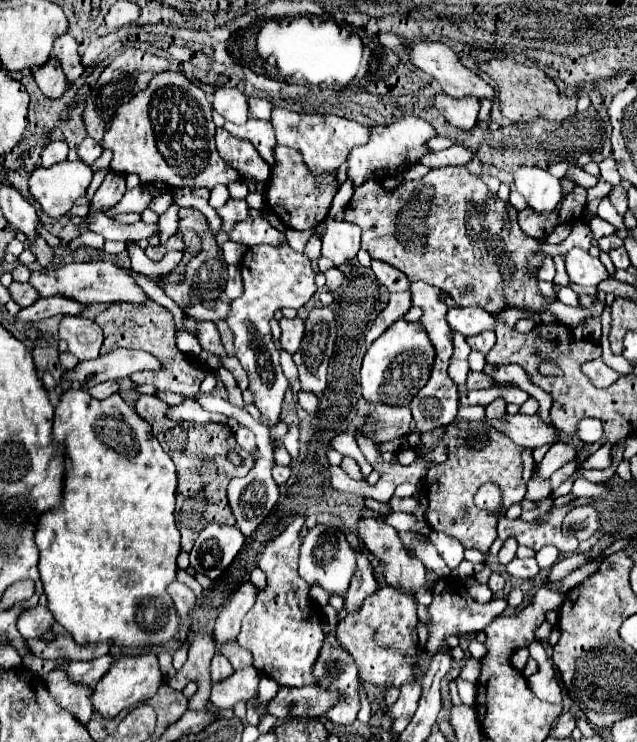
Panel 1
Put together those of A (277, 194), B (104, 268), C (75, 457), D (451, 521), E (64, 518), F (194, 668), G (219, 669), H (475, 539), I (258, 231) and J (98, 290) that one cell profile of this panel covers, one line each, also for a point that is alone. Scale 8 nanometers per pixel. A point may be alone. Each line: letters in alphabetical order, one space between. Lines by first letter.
A
B J
C E
D H
F
G
I

